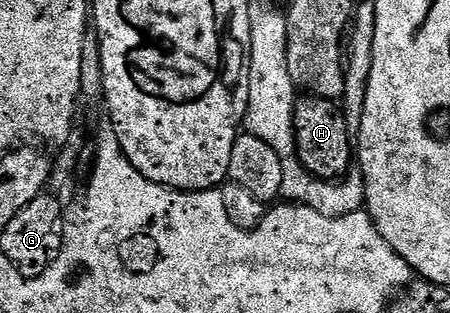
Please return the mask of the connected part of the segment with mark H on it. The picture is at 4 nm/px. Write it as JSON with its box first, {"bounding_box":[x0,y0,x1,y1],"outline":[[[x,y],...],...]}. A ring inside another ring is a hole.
{"bounding_box":[294,94,352,181],"outline":[[[302,94],[294,102],[295,146],[303,167],[320,180],[337,181],[352,168],[352,125],[333,100]]]}

